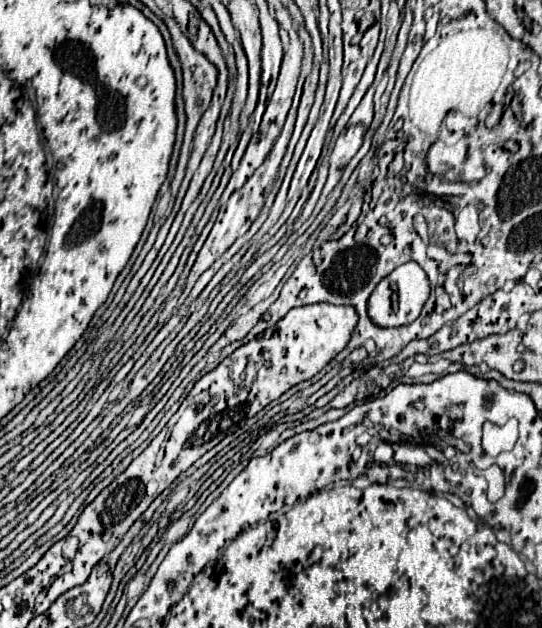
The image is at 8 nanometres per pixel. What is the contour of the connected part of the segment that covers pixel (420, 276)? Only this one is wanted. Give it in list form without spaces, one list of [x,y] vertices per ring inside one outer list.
[[[407,262],[399,268],[395,268],[389,276],[385,276],[375,290],[371,292],[368,299],[367,312],[373,324],[379,328],[395,328],[395,326],[403,326],[403,324],[411,324],[423,304],[429,298],[429,280],[427,274],[423,272],[423,268],[417,262]]]

